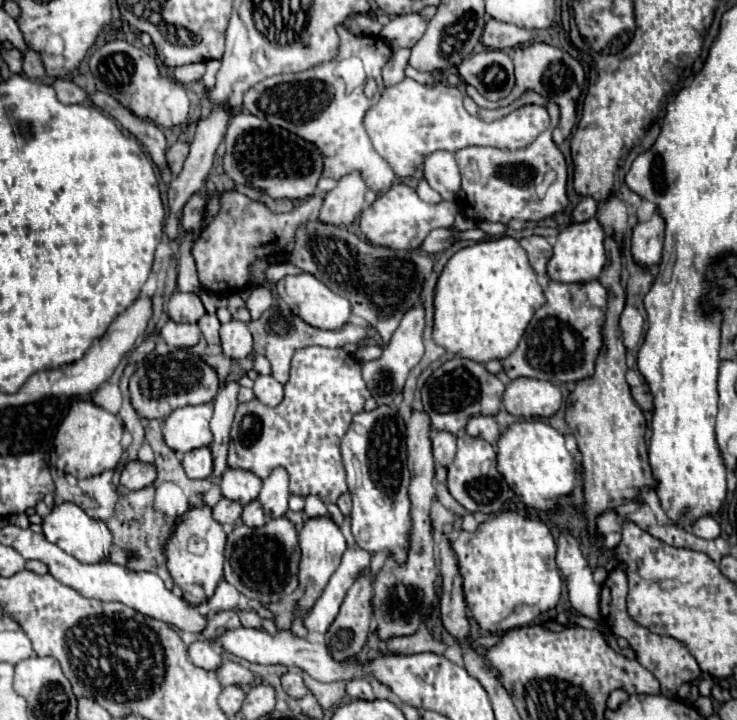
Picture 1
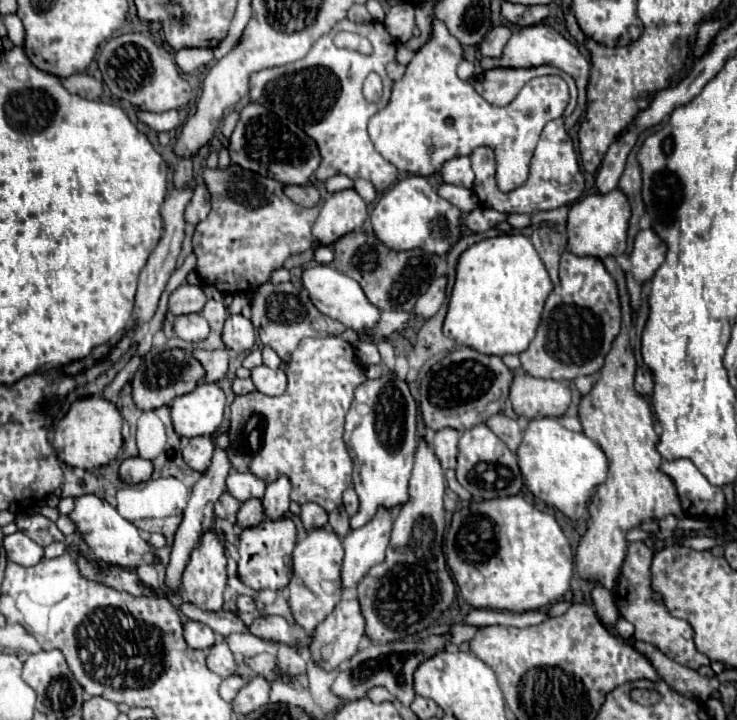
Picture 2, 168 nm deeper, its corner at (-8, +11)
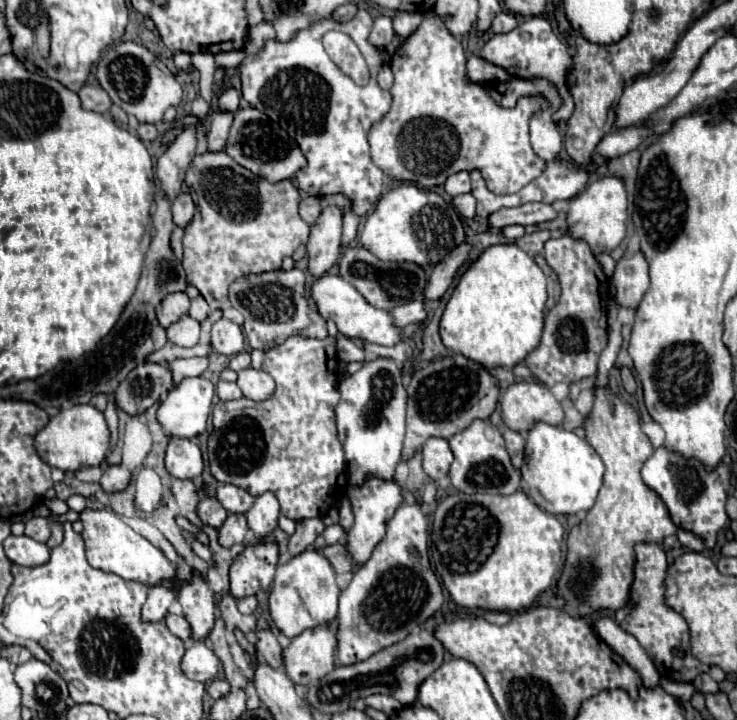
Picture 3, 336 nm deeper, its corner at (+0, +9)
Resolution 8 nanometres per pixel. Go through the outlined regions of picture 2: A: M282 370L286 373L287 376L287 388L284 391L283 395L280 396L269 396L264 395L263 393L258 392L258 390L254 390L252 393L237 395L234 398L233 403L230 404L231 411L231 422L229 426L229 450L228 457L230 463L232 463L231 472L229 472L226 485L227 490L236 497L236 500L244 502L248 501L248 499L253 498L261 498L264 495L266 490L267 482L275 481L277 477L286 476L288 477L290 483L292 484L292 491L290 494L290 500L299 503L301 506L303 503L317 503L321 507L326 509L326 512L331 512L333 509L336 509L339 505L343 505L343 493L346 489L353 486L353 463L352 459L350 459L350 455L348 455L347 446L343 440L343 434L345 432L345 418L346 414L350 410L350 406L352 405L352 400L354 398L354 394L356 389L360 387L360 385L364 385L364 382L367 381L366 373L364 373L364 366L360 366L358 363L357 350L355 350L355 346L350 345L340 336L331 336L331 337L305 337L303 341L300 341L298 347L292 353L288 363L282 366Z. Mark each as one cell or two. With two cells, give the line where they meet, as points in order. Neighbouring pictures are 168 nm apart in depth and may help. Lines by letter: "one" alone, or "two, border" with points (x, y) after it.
A: two, border (233, 470), (253, 472), (267, 481)

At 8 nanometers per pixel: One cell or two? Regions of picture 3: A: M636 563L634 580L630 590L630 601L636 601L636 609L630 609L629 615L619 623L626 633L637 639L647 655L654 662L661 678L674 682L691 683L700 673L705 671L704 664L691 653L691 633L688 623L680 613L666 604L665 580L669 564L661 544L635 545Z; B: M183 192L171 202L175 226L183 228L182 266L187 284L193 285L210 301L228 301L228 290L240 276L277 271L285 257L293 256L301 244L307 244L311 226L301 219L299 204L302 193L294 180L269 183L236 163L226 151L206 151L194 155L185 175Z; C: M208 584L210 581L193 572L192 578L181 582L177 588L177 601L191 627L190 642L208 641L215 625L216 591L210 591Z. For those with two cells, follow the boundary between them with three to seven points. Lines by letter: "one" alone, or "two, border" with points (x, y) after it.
A: one
B: two, border (184, 188), (189, 192), (196, 207), (195, 216), (184, 228)
C: one

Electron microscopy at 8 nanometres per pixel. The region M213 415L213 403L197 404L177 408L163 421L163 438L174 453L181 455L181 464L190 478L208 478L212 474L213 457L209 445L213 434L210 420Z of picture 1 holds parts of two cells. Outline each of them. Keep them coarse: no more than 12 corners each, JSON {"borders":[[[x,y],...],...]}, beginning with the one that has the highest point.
{"borders":[[[213,403],[177,408],[163,438],[182,455],[209,447]],[[209,447],[181,455],[190,478],[208,478],[213,457]]]}

